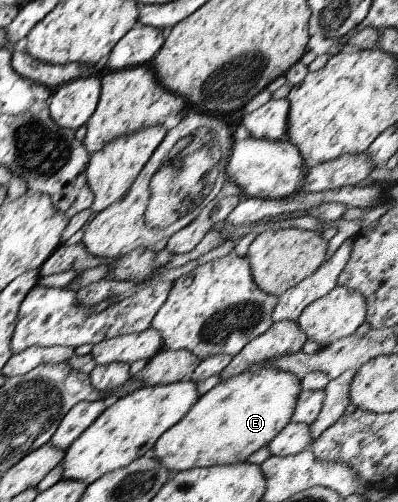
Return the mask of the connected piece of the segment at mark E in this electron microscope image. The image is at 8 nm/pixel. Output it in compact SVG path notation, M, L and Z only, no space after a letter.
M268 365L222 380L200 396L190 411L158 438L153 456L172 473L246 462L254 451L267 446L291 422L301 391L297 376Z

